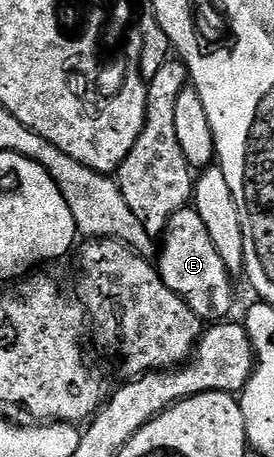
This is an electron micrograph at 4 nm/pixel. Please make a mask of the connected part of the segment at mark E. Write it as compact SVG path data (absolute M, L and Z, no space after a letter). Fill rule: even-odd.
M193 207L176 211L167 223L166 232L160 238L156 268L166 286L189 303L203 322L222 323L229 318L226 316L234 305L234 285L230 282L233 281L232 275L226 270L224 259L220 259L220 251L216 251L204 222Z

